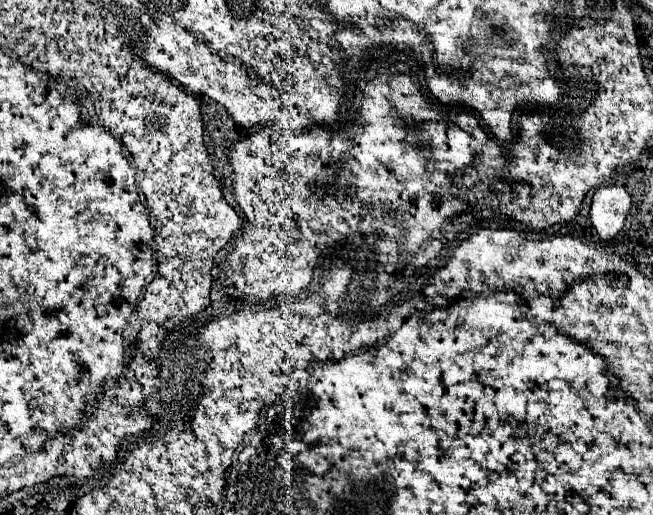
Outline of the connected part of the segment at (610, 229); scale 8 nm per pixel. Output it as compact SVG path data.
M611 184L595 190L591 204L591 222L601 240L613 240L621 232L629 208L631 198L623 186Z

